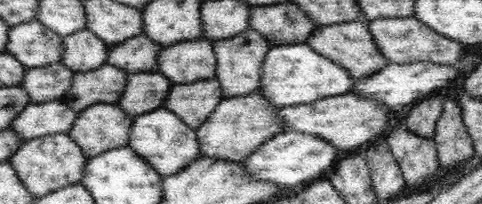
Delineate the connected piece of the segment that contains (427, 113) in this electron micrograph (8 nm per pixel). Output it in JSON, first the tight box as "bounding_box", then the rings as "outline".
{"bounding_box":[406,94,443,139],"outline":[[[432,94],[420,99],[412,105],[412,108],[406,118],[406,126],[410,131],[433,139],[435,133],[435,124],[443,111],[442,97],[438,94]]]}

